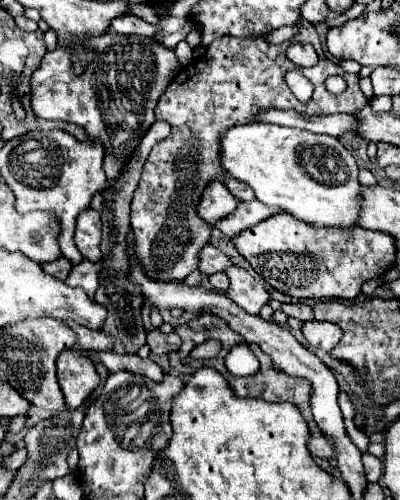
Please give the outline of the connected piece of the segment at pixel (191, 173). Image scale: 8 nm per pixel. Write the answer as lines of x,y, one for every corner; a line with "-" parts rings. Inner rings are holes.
302,19
296,39
288,39
280,45
266,43
264,39
230,35
218,37
204,49
202,57
182,67
172,79
168,91
156,105
156,119
170,123
172,133
168,139
152,147
130,205
136,253
152,279
178,281
198,269
198,251
210,243
212,233
212,225
204,219
198,219
198,199
210,181
228,177
226,171
222,171
222,161
218,155
222,149
222,135
230,127
254,123
254,117
268,109
294,109
312,117
330,113
356,113
368,103
358,87
358,75
350,75
348,89
342,95
332,95
324,87
328,75
344,75
344,69
326,59
322,53
324,51
314,25
-
298,41
310,43
316,53
320,53
320,61
314,67
298,67
298,71
310,83
314,83
314,95
308,103
300,103
284,81
286,71
296,67
292,61
284,59
286,49

